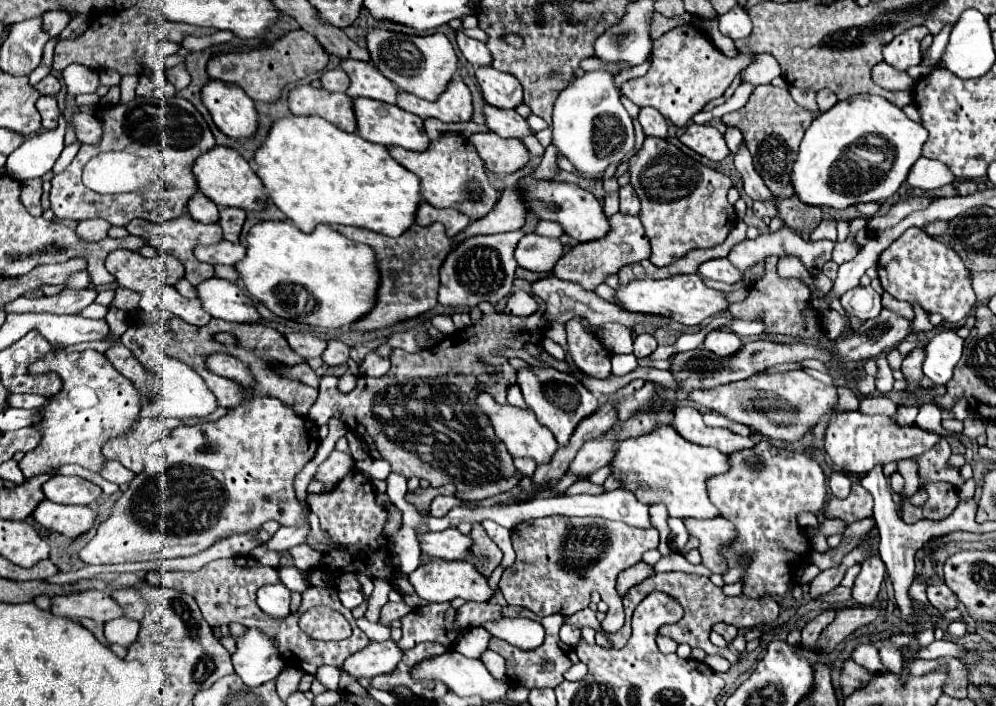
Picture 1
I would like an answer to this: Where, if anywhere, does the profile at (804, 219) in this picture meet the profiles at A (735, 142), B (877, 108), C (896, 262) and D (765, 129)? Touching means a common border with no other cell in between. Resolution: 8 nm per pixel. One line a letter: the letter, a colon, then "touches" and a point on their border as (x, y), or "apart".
A: apart
B: touches (806, 204)
C: apart
D: touches (785, 197)

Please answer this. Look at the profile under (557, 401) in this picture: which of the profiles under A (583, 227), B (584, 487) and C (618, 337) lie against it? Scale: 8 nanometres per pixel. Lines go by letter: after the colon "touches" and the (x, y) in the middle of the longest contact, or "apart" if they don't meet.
A: apart
B: apart
C: apart

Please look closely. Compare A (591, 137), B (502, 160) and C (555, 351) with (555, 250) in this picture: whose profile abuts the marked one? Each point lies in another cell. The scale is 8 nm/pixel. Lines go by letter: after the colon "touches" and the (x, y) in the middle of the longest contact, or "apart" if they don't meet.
A: apart
B: apart
C: apart

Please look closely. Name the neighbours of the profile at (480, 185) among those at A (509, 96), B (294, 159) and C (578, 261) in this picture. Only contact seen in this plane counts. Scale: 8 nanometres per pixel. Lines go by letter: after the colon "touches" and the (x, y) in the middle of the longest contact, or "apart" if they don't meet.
A: apart
B: touches (409, 170)
C: apart

